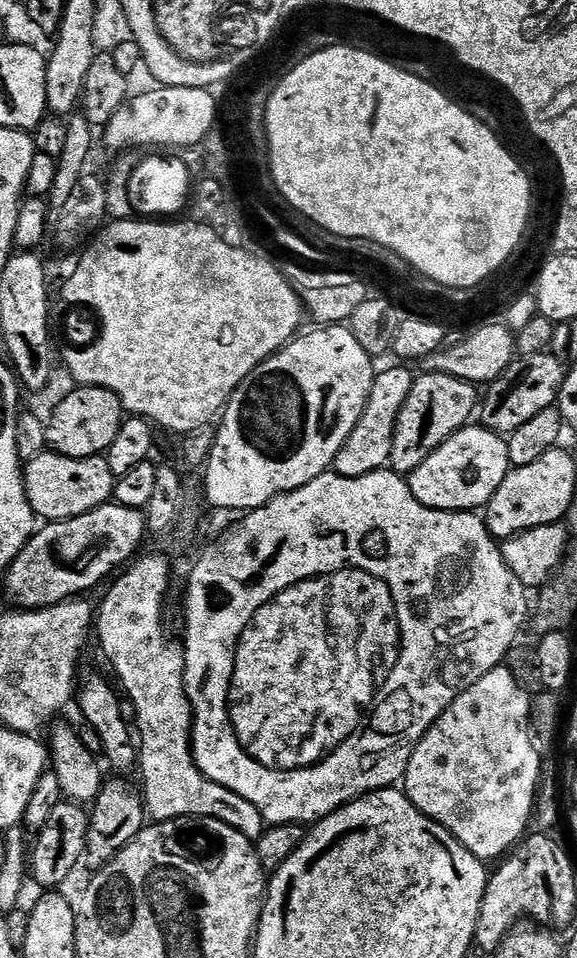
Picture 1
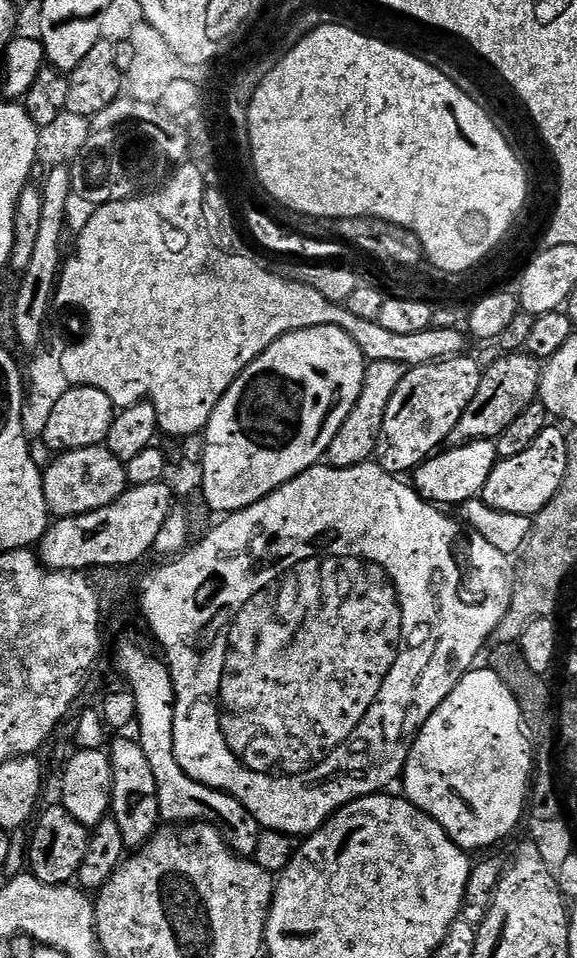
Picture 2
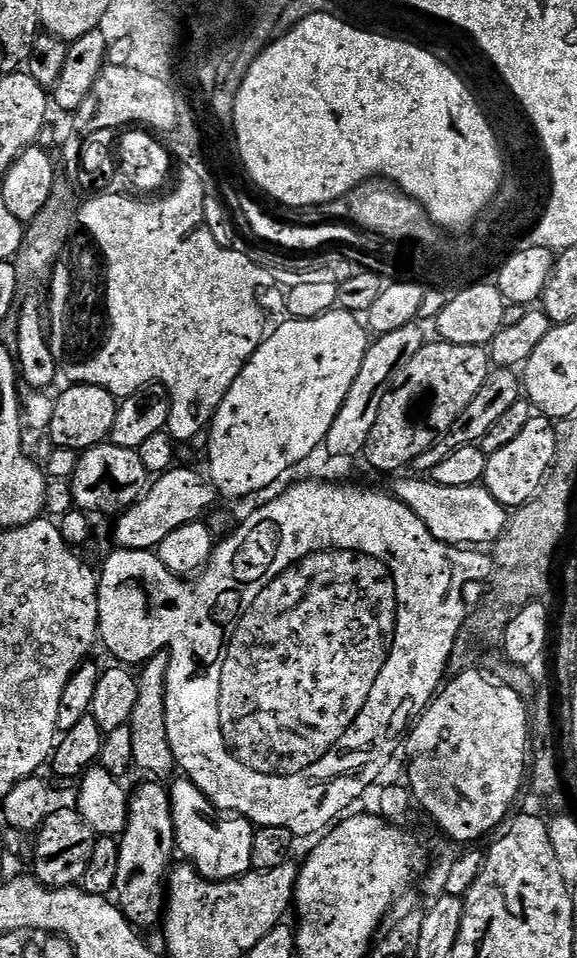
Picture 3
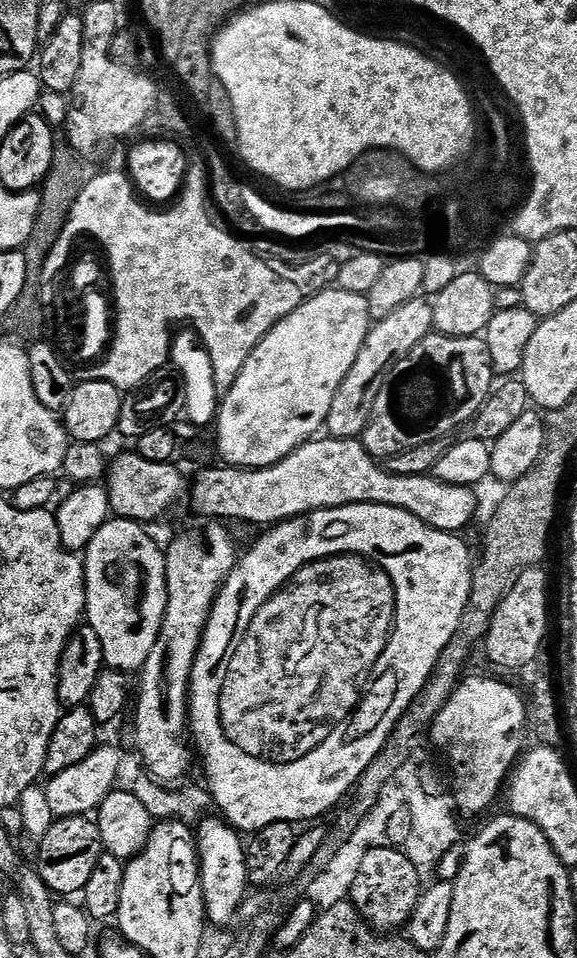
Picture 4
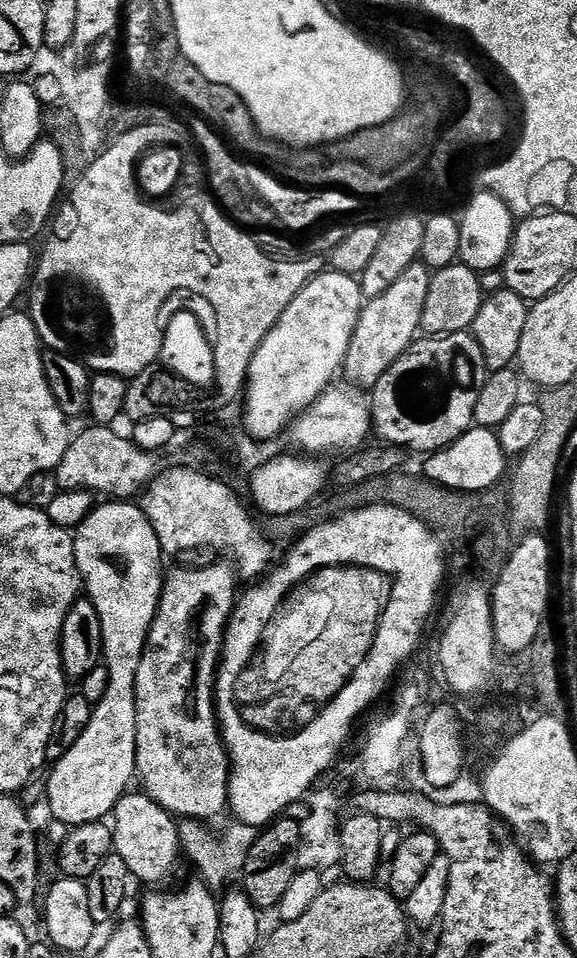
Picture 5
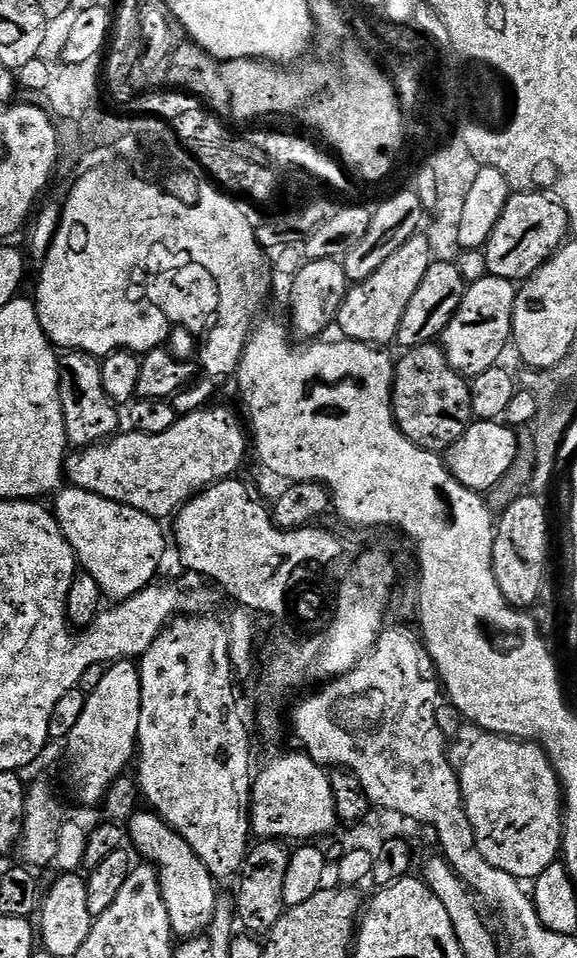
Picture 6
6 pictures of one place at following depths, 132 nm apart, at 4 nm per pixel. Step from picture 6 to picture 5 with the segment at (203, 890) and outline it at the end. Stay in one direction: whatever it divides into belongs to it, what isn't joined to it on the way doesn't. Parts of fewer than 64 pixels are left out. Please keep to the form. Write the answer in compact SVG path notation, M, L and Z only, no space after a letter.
M125 794L117 802L110 817L112 829L112 846L115 855L126 862L129 873L136 876L148 886L160 886L172 872L176 859L182 856L177 821L171 812L167 812L158 802L154 802L146 794L131 796Z

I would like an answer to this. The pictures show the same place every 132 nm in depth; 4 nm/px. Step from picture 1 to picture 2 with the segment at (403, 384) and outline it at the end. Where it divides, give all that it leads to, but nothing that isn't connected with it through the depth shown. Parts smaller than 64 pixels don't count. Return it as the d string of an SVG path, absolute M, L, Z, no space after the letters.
M371 362L365 367L362 378L362 394L358 394L358 402L346 414L346 422L342 422L342 430L334 434L334 442L330 442L326 453L326 463L330 468L349 468L369 463L376 455L378 438L382 430L382 418L386 418L386 406L390 406L390 398L394 398L394 390L406 378L408 369L398 362Z

